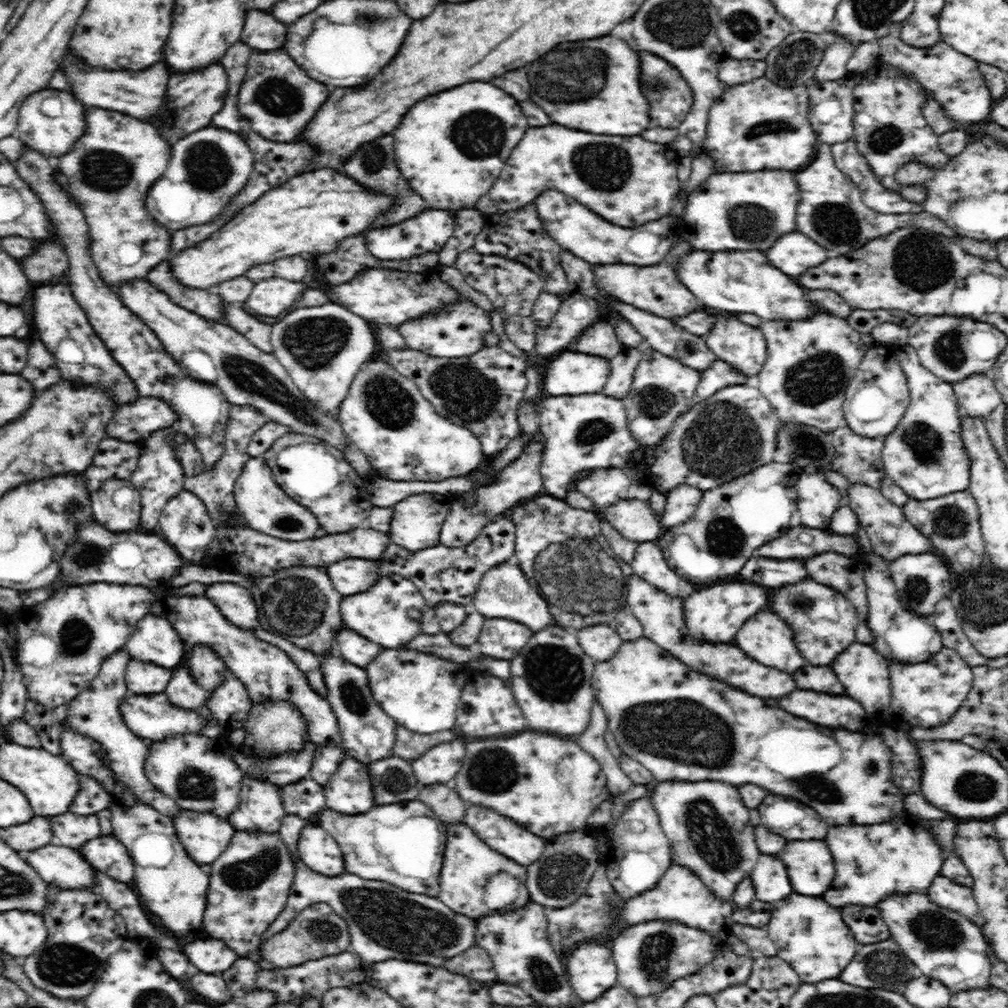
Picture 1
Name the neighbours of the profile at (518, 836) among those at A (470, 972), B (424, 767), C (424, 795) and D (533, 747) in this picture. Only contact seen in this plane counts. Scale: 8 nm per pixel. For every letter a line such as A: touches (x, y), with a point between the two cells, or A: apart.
A: apart
B: apart
C: touches (465, 812)
D: touches (511, 819)

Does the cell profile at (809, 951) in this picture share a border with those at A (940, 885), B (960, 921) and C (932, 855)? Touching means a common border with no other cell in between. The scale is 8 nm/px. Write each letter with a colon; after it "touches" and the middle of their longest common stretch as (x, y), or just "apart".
A: apart
B: apart
C: touches (830, 903)

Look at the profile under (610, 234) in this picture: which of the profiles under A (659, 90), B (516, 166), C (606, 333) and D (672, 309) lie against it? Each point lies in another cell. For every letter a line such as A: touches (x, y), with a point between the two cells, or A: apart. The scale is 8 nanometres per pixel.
A: apart
B: touches (595, 212)
C: apart
D: touches (636, 265)

